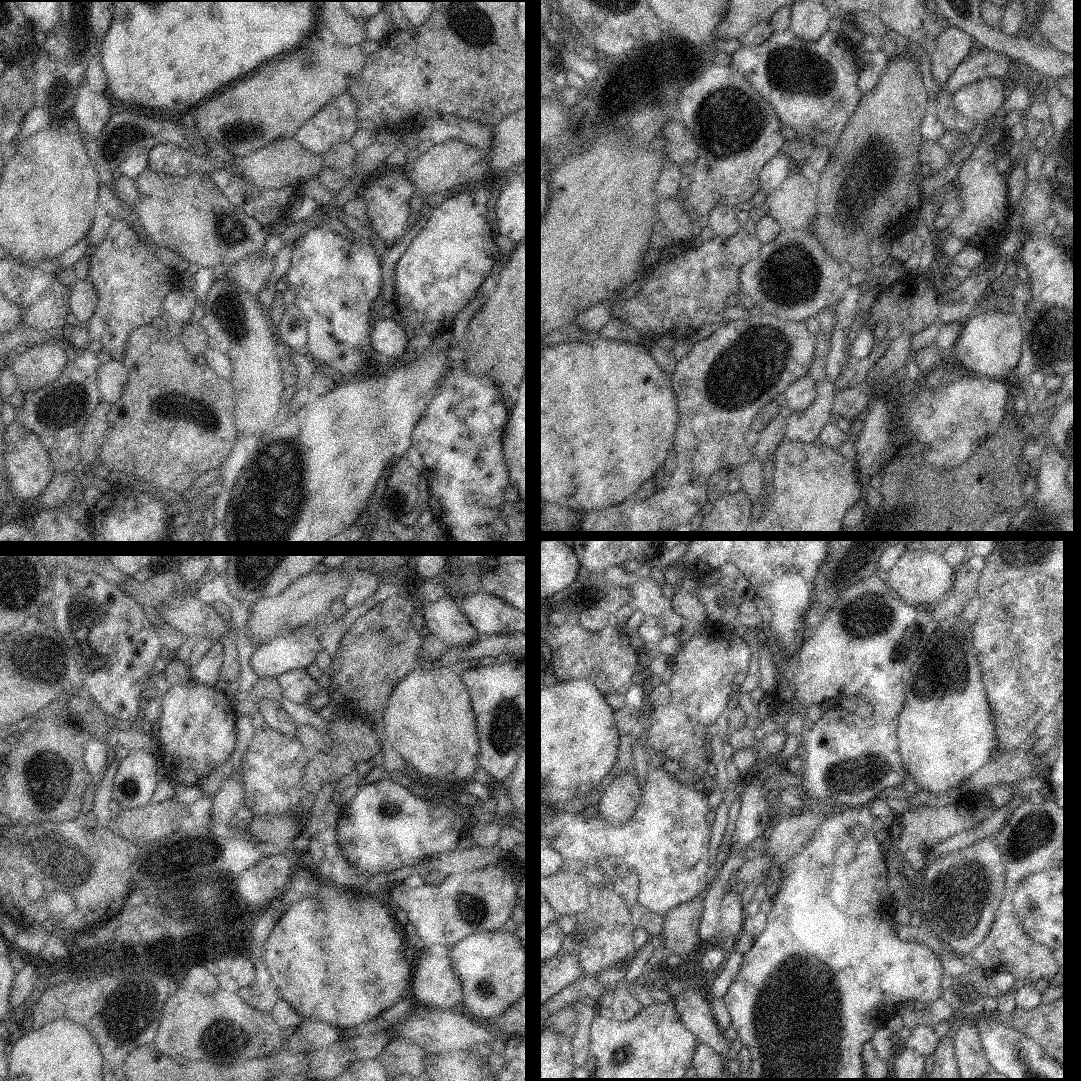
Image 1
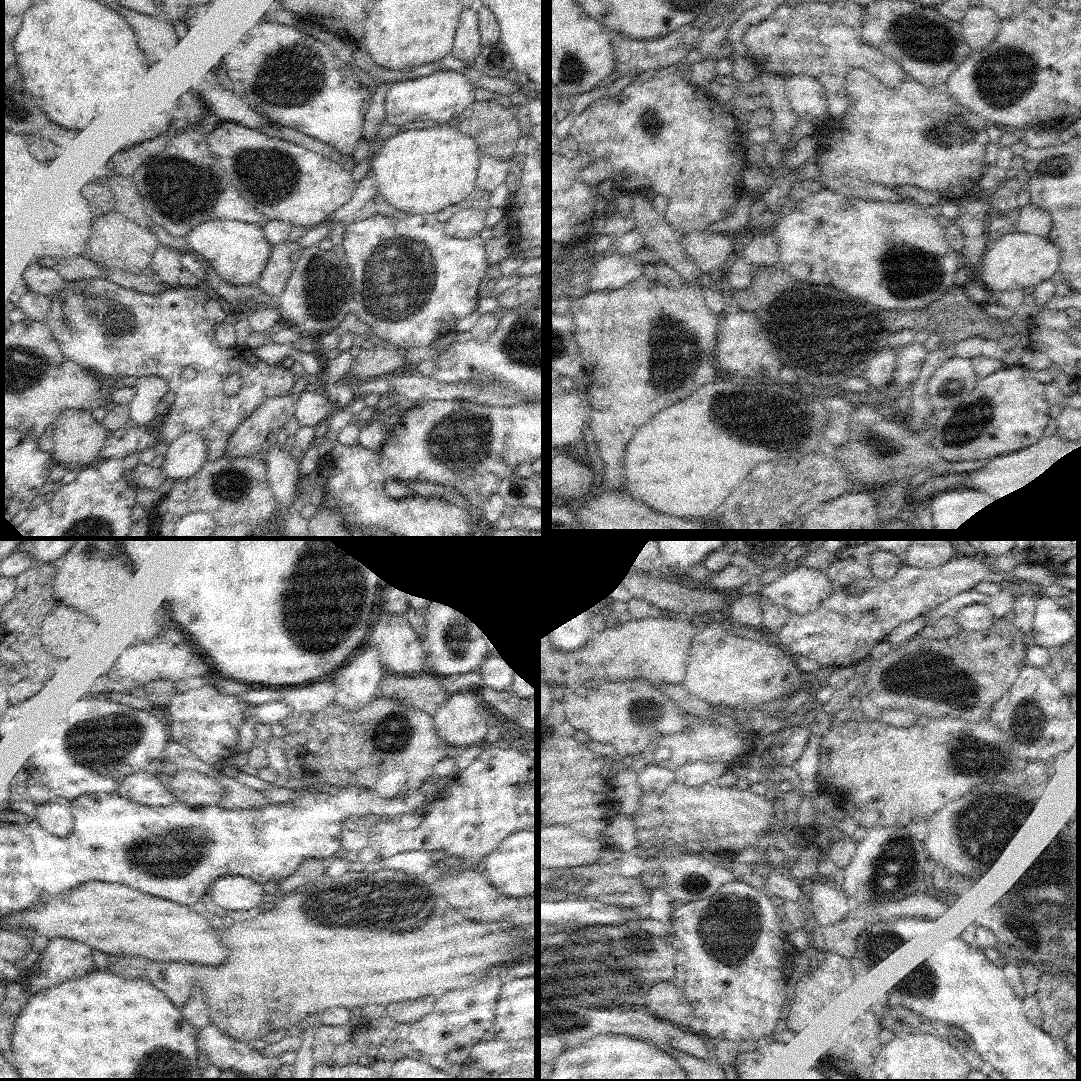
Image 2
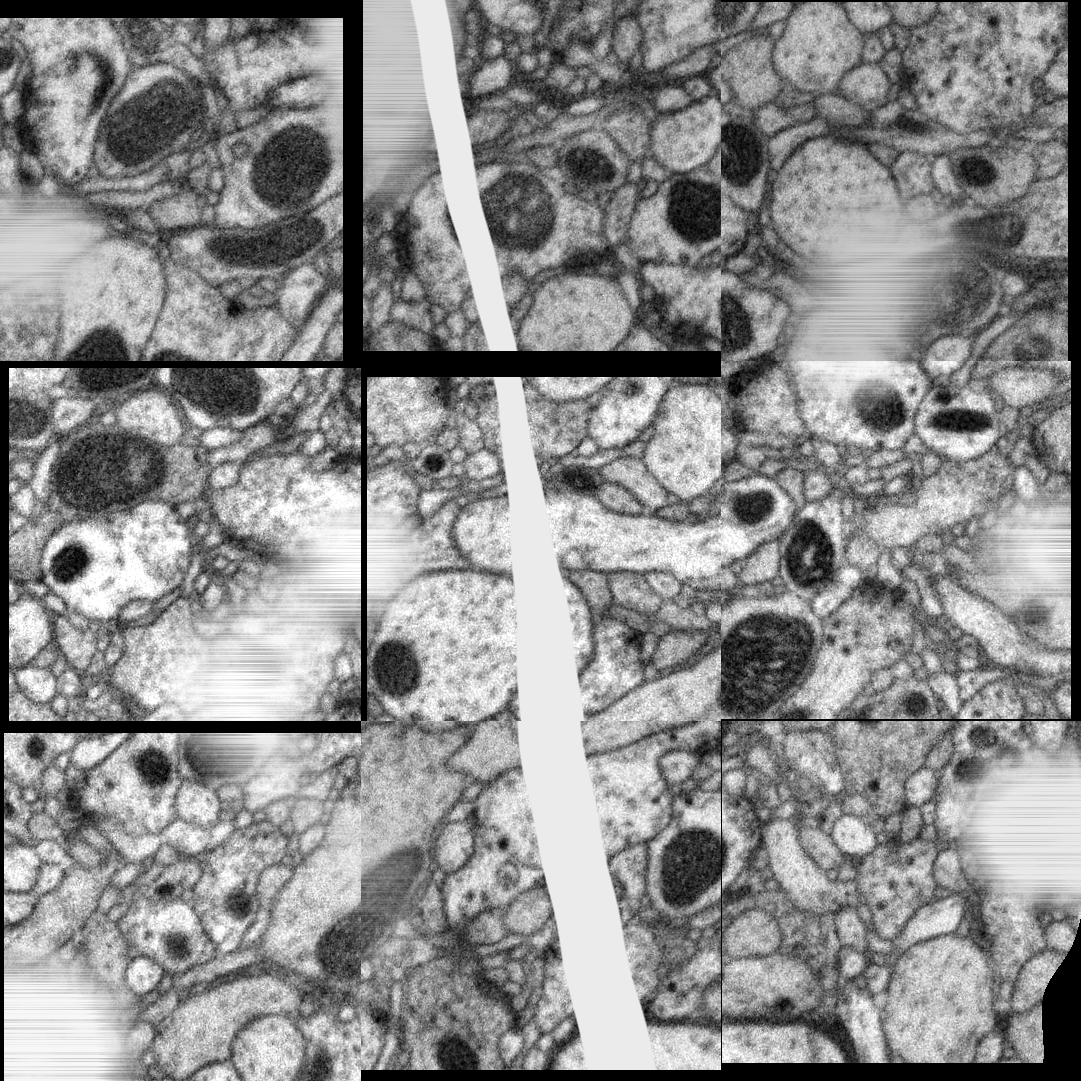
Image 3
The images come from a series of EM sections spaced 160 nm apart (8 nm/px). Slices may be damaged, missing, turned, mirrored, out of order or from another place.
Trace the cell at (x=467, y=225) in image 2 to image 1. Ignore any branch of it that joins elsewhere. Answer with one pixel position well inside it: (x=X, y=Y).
(x=623, y=797)

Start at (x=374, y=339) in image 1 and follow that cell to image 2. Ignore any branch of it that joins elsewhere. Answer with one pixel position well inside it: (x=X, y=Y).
(x=55, y=819)

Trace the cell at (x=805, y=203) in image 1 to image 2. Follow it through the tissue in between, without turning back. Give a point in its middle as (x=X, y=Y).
(x=979, y=26)

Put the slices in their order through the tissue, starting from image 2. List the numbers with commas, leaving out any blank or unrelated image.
2, 3, 1

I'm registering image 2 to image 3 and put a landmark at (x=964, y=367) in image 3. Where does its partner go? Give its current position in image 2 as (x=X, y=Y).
(x=629, y=902)

